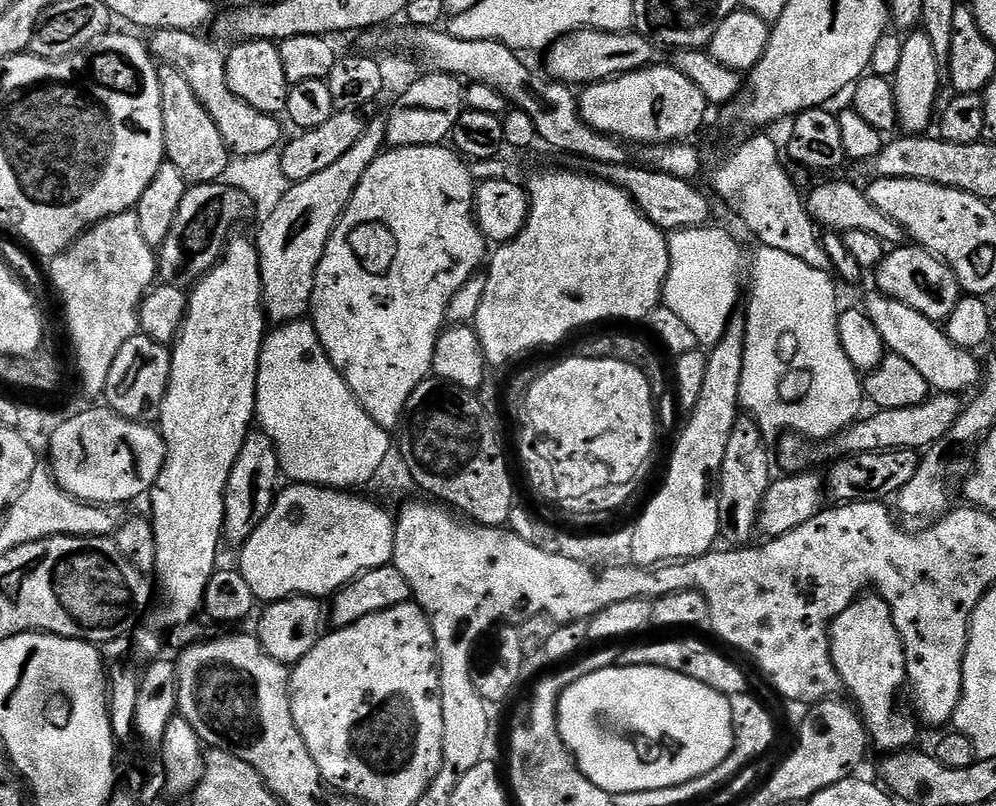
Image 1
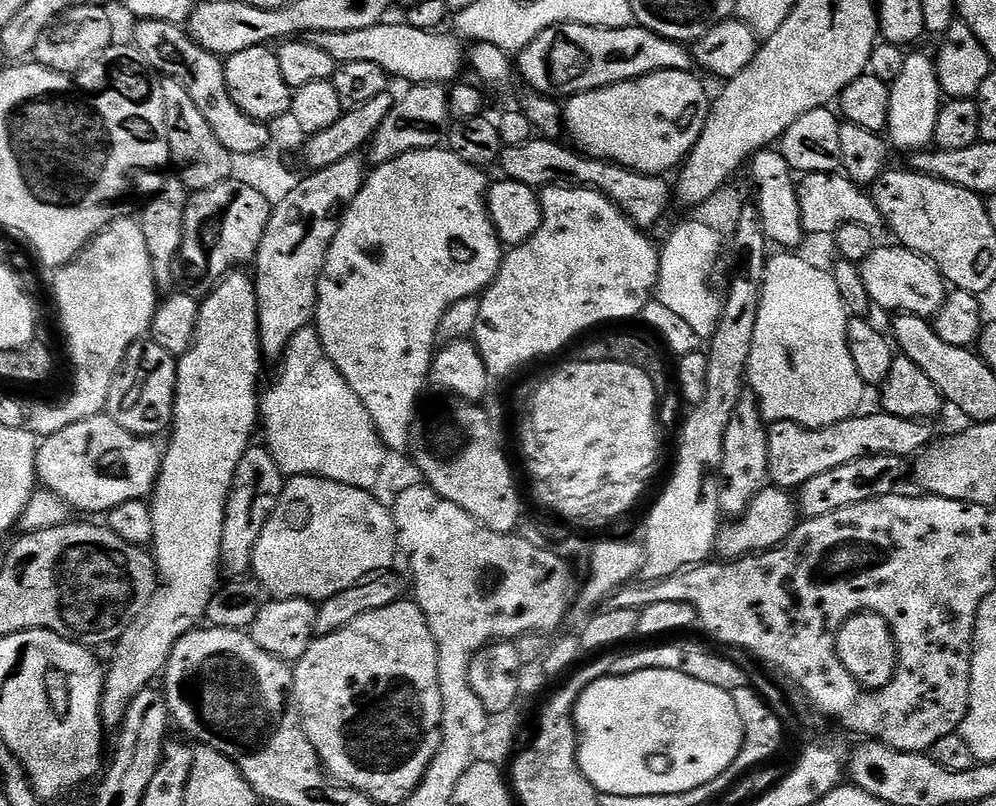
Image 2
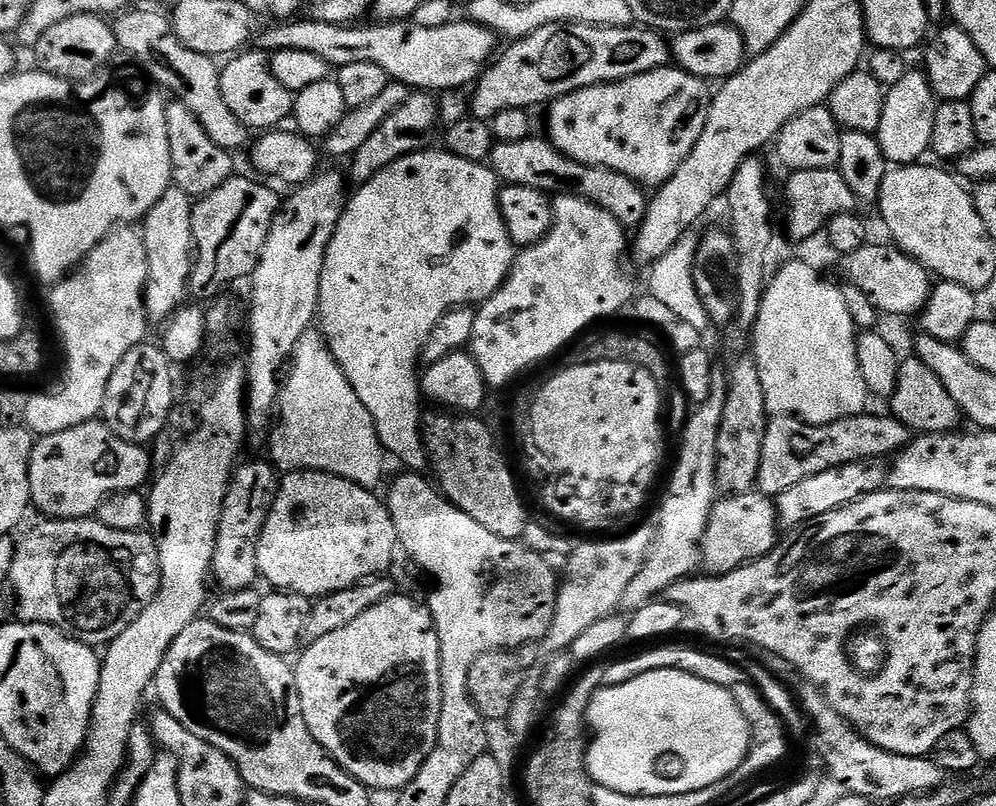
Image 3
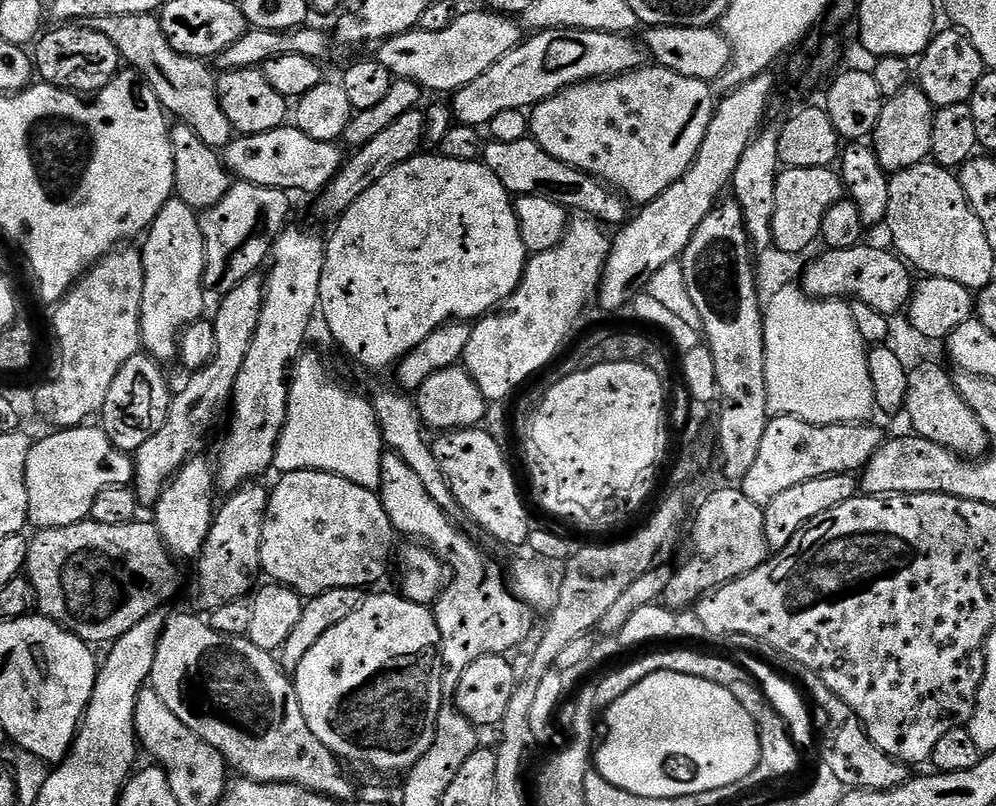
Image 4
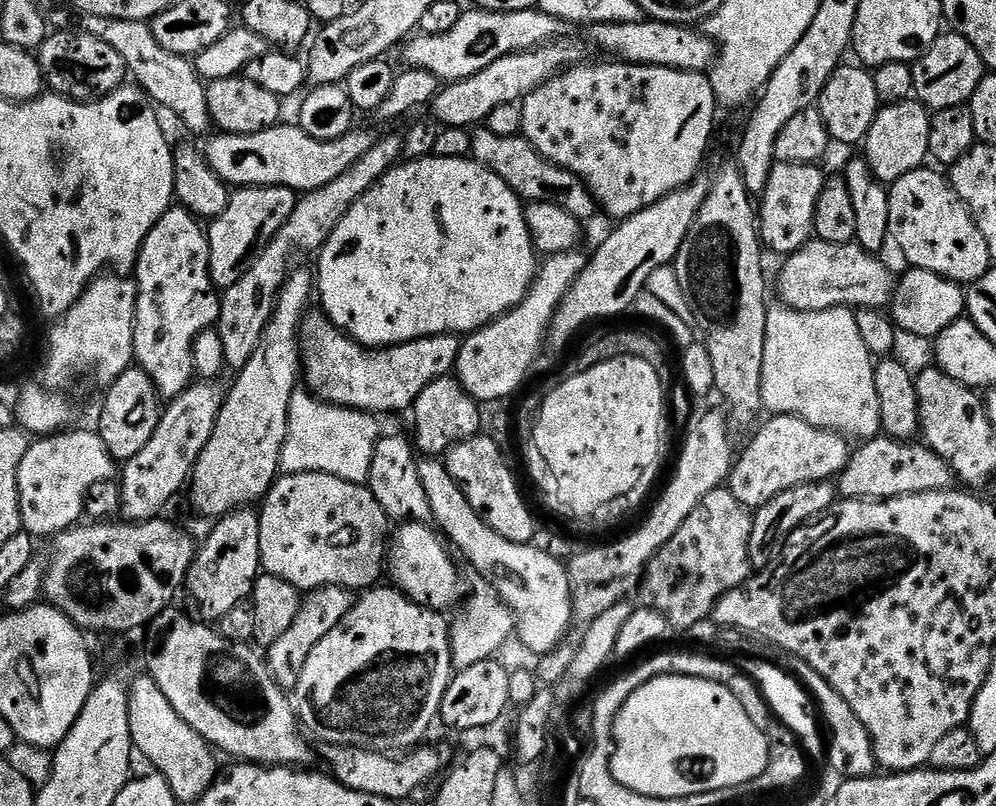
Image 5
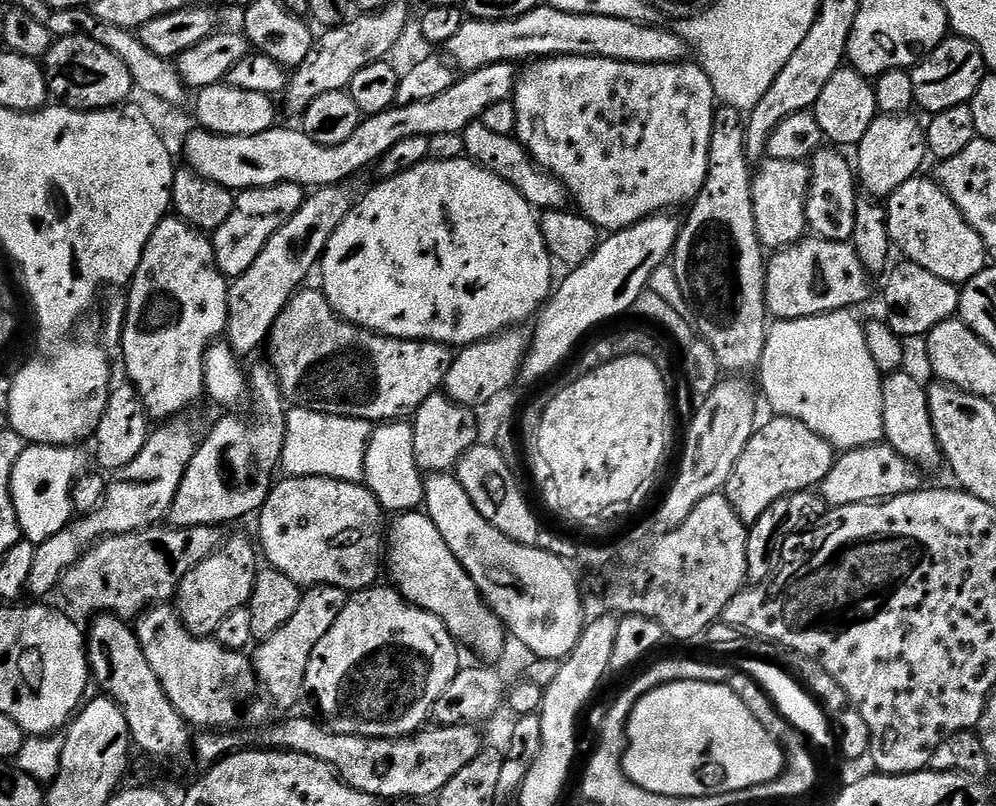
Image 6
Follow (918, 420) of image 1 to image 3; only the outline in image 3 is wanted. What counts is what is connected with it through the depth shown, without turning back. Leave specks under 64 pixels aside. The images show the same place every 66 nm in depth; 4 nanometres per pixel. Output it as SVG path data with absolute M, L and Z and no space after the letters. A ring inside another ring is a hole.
M868 415L847 416L832 424L807 424L794 416L772 416L768 421L766 442L762 442L756 488L765 496L777 498L803 479L860 460L888 458L908 445L910 430L895 416Z

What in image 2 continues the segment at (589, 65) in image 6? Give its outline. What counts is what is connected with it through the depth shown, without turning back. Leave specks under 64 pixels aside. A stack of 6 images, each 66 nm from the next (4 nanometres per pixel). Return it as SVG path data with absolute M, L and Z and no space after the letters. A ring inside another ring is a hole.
M655 72L642 78L611 84L609 88L569 96L563 105L562 115L567 135L572 135L571 143L579 151L598 160L610 160L614 164L621 164L635 172L659 176L668 174L671 168L679 169L687 160L688 153L692 151L706 126L709 107L710 95L708 96L703 82L696 74Z

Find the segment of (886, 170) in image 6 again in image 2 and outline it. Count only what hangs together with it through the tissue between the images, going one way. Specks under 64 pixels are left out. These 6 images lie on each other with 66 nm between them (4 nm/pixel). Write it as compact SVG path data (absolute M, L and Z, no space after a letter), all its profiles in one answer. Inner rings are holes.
M912 52L906 58L906 66L902 66L902 74L888 89L890 94L890 114L888 115L887 139L891 147L900 152L915 154L927 149L934 141L934 126L938 126L938 114L942 103L942 93L936 61L931 55L923 56L920 52Z

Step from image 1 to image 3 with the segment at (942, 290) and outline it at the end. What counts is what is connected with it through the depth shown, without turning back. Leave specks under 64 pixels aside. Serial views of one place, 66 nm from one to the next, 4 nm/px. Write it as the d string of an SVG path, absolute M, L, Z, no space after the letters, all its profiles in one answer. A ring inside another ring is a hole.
M888 242L863 244L849 256L843 257L842 263L844 263L845 276L843 279L847 283L858 286L858 290L862 290L862 294L870 298L877 313L883 315L885 312L888 316L915 317L924 311L934 287L934 280L928 269L923 268L914 258L910 258Z

